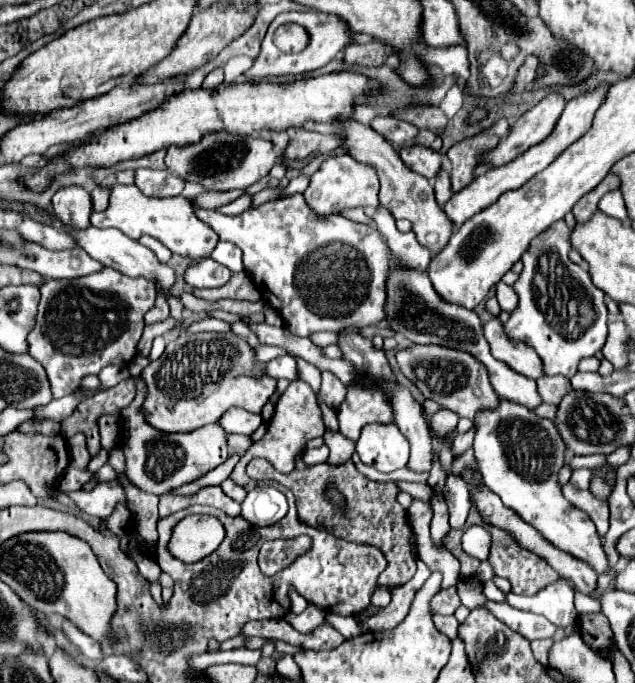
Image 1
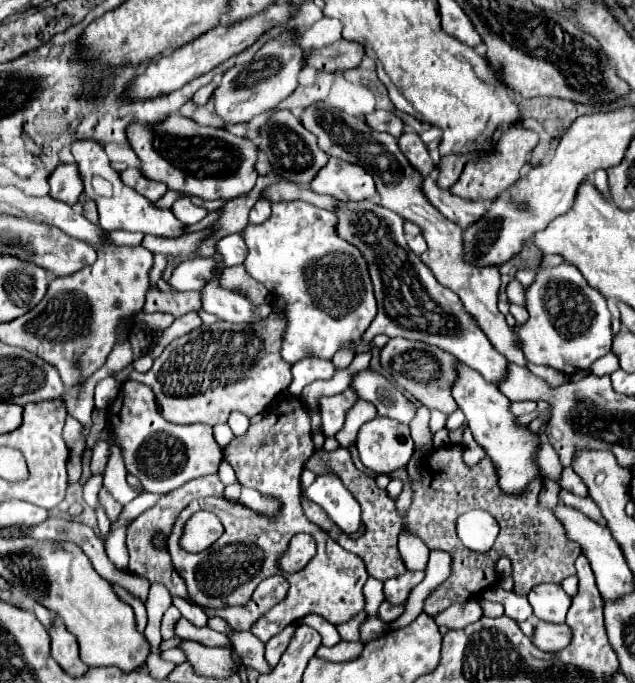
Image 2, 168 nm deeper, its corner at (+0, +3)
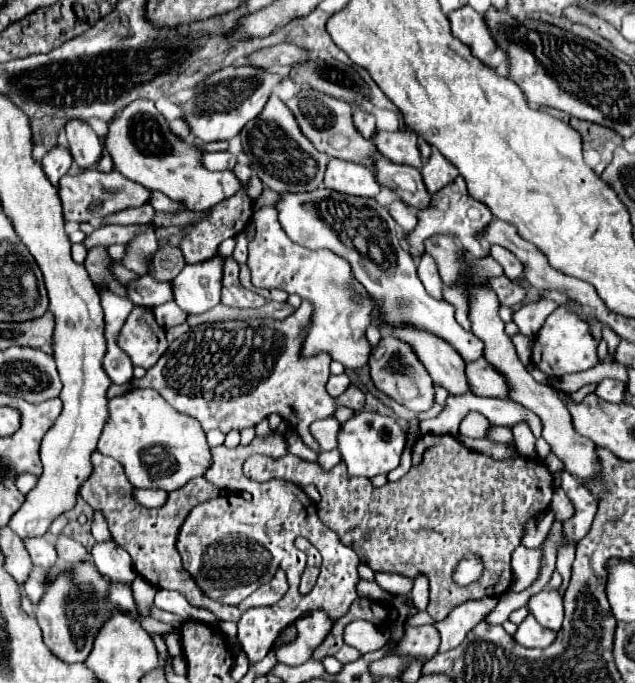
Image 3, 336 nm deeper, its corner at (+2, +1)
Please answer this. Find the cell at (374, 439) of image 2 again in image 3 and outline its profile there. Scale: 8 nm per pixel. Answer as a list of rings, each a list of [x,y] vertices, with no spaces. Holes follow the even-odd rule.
[[[354,412],[354,416],[340,424],[338,430],[338,452],[350,476],[374,478],[376,474],[388,474],[398,466],[404,446],[406,434],[400,424],[392,416],[380,416],[376,412]]]

